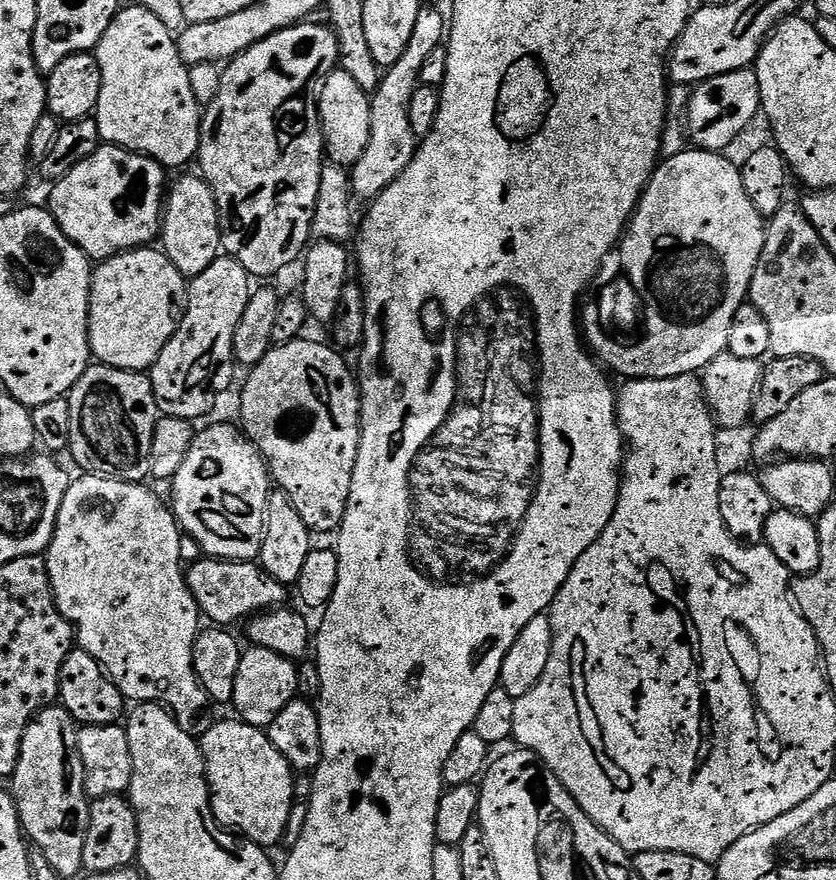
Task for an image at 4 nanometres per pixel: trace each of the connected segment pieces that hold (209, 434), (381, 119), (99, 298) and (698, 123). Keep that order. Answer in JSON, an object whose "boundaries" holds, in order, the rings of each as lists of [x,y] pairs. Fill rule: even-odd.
{"boundaries":[[[[235,423],[210,425],[205,432],[197,432],[182,470],[170,481],[170,507],[177,524],[198,542],[205,554],[217,560],[255,561],[264,541],[264,515],[268,509],[270,473],[260,451]]],[[[421,7],[414,34],[402,58],[398,58],[395,66],[383,73],[379,88],[371,93],[370,142],[362,158],[350,169],[350,187],[357,197],[376,197],[382,190],[386,190],[386,186],[390,186],[390,182],[394,182],[404,173],[406,166],[410,166],[418,147],[418,138],[410,126],[410,98],[414,98],[414,90],[420,84],[422,66],[436,55],[445,40],[445,13],[443,16],[436,8]]],[[[159,247],[132,248],[109,260],[99,261],[92,274],[92,289],[88,299],[88,346],[91,355],[110,368],[127,372],[144,372],[162,354],[166,342],[180,329],[184,311],[188,309],[189,281],[170,262]]],[[[751,67],[727,72],[691,89],[692,101],[688,104],[688,132],[697,149],[705,152],[723,153],[748,127],[755,116],[761,115],[760,87]]]]}

